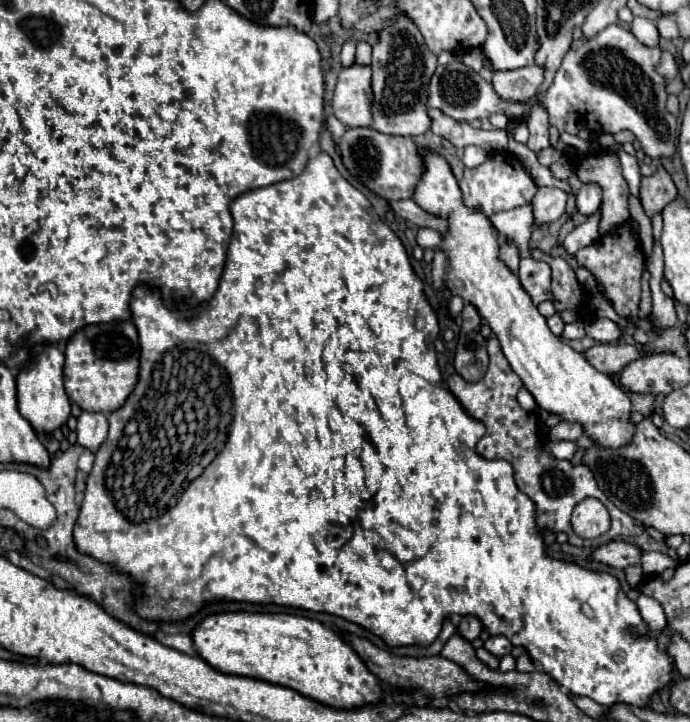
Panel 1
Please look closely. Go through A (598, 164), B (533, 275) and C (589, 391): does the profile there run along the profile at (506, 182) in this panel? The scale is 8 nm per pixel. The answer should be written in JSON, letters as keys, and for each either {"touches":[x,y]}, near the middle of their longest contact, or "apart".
{"A":"apart","B":"apart","C":{"touches":[470,205]}}

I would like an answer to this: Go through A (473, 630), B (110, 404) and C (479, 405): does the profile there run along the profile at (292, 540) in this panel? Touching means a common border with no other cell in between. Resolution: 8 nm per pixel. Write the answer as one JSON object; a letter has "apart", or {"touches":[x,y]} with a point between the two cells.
{"A":{"touches":[477,617]},"B":{"touches":[137,372]},"C":{"touches":[514,480]}}

